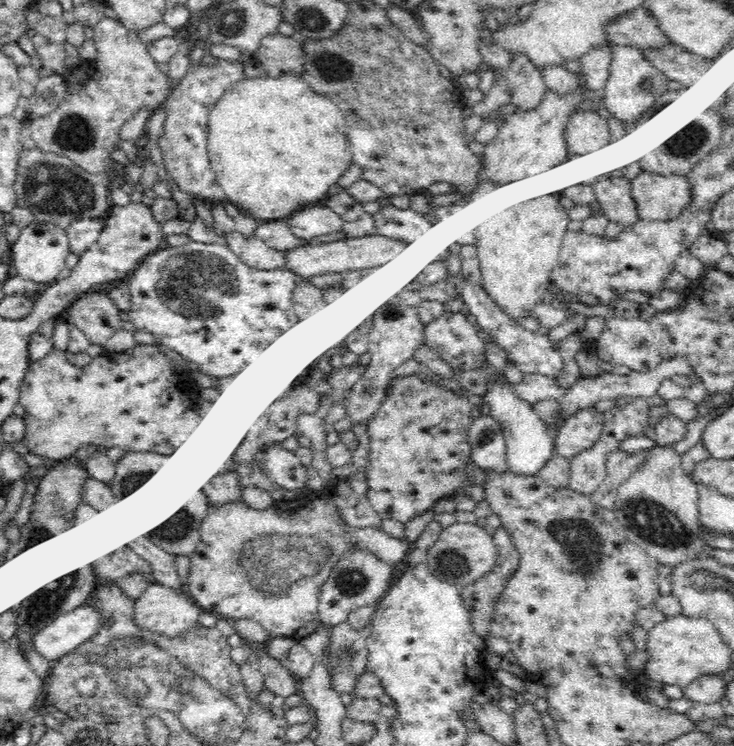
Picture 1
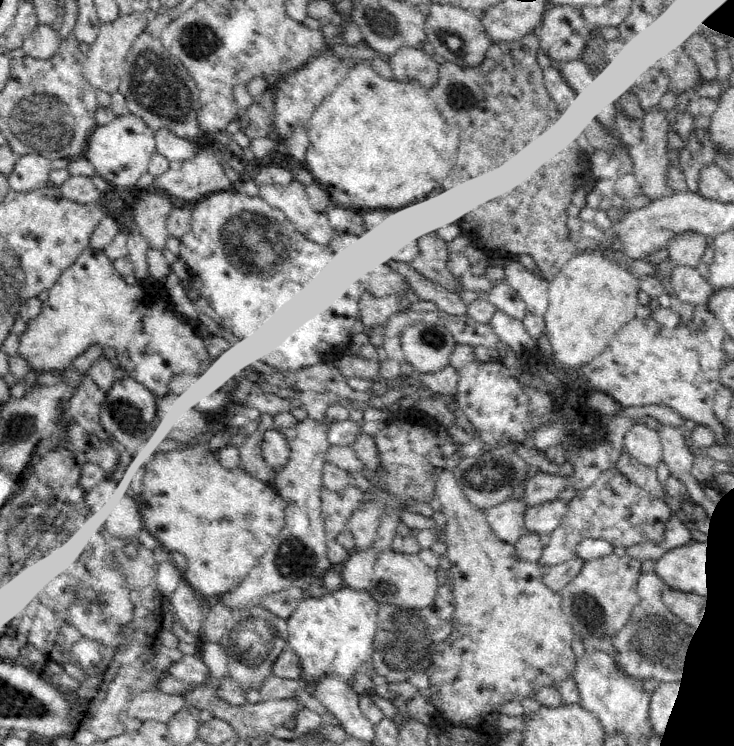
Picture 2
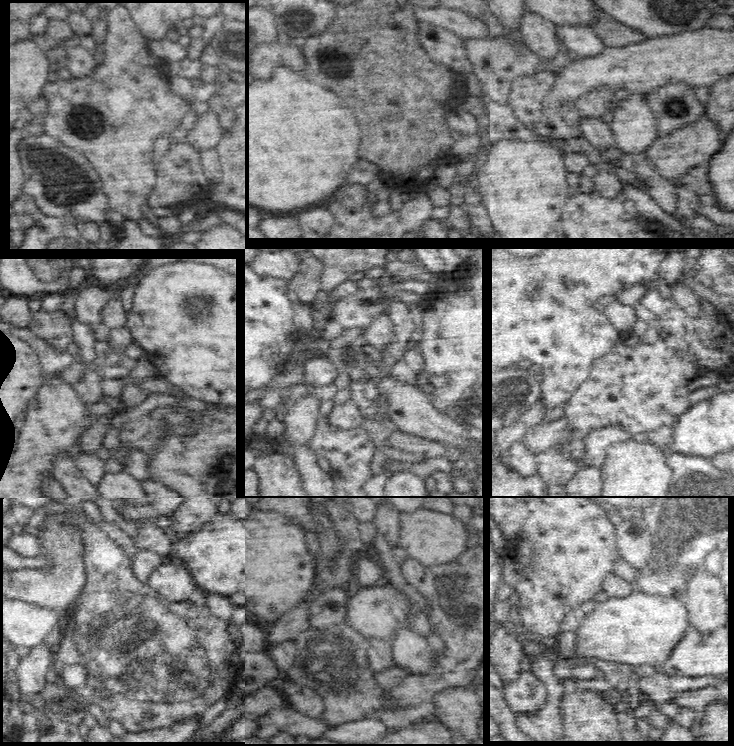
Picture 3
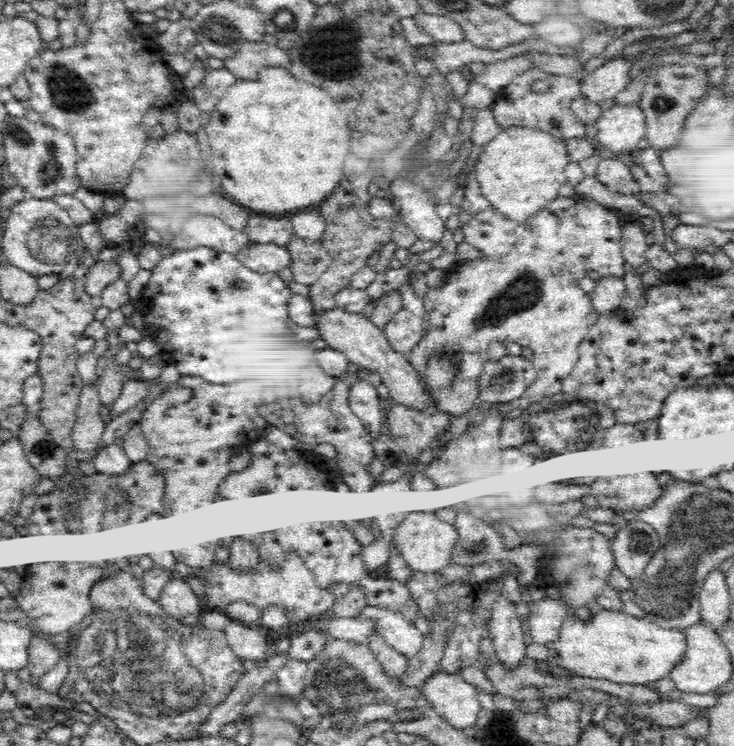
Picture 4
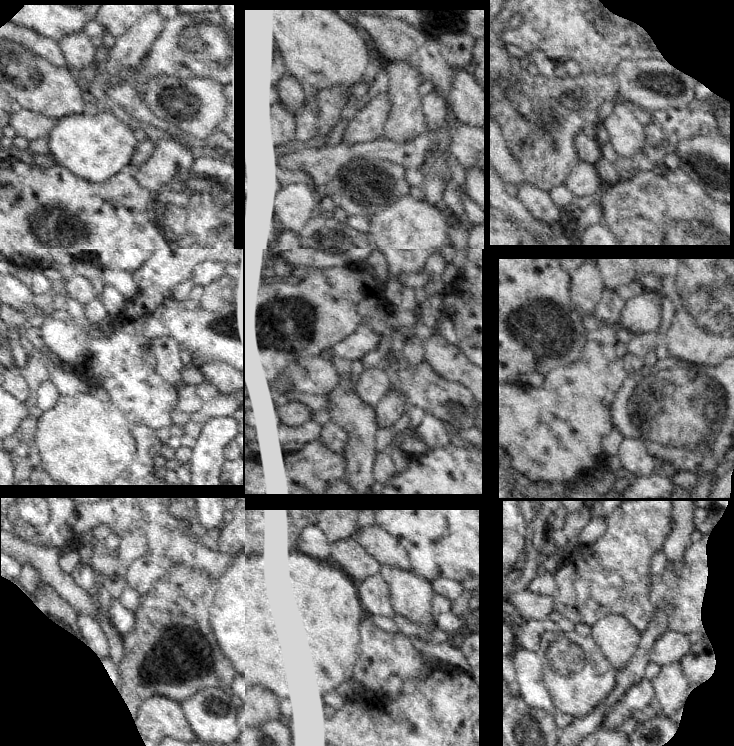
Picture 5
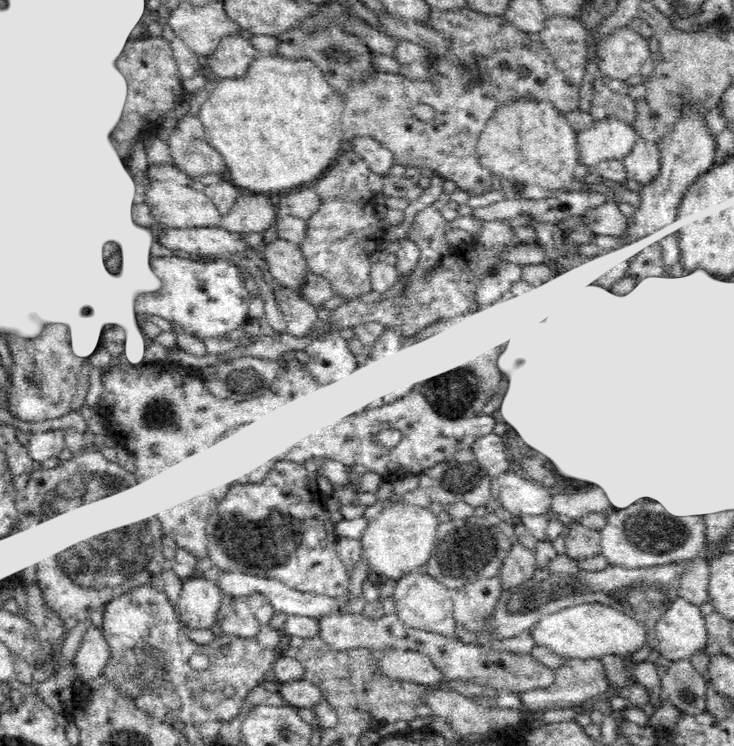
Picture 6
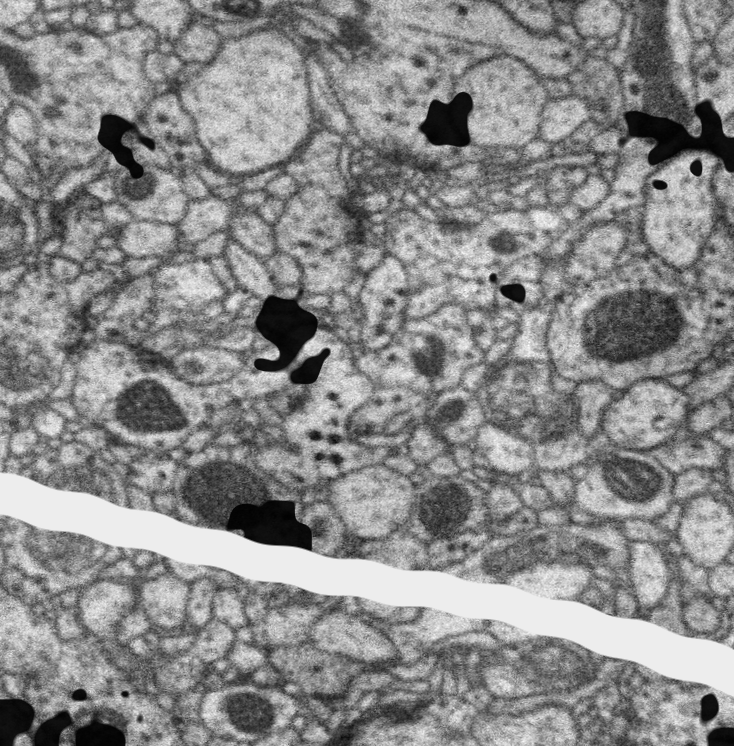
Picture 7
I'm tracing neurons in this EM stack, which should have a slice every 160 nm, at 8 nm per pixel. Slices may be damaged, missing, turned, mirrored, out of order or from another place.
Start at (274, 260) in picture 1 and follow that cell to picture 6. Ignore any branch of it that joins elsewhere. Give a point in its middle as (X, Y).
(174, 205)

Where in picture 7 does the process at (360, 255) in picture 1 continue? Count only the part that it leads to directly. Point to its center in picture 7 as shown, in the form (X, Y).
(140, 239)

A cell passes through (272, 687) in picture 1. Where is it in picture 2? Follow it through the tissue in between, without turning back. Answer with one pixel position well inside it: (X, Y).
(185, 601)

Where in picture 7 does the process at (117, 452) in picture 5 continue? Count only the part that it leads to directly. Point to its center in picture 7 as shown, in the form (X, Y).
(497, 104)

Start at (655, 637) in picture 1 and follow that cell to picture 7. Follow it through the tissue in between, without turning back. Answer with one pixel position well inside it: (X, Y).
(539, 585)

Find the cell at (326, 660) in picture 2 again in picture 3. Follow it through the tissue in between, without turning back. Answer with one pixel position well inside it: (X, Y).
(377, 612)

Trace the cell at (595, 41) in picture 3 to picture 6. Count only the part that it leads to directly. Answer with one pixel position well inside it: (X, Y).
(527, 14)

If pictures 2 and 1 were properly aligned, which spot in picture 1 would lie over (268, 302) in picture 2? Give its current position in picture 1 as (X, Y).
(230, 332)

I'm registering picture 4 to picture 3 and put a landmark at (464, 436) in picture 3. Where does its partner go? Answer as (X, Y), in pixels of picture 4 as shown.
(470, 429)

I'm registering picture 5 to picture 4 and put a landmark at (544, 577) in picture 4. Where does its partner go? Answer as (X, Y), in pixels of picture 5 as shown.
(322, 123)

